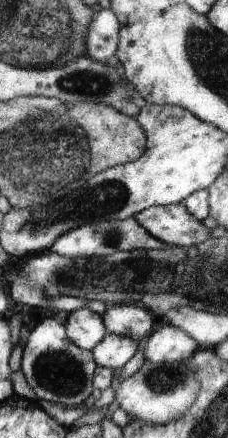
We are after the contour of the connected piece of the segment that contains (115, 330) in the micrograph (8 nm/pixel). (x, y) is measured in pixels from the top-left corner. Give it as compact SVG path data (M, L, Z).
M131 304L108 305L101 316L107 334L117 334L141 342L150 336L154 327L154 316L148 309Z

